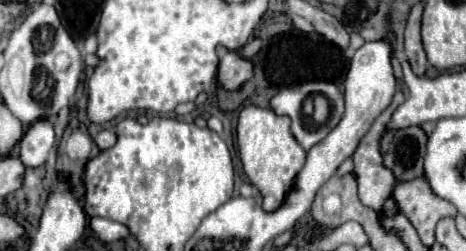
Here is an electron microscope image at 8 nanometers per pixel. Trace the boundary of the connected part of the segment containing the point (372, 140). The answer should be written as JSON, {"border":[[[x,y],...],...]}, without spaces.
{"border":[[[394,101],[392,105],[378,115],[370,131],[362,137],[356,153],[354,153],[354,173],[358,181],[358,197],[362,205],[368,209],[376,211],[378,215],[382,213],[384,201],[392,195],[392,187],[396,185],[394,175],[384,167],[382,155],[380,155],[380,137],[384,133],[384,127],[394,111]]]}

